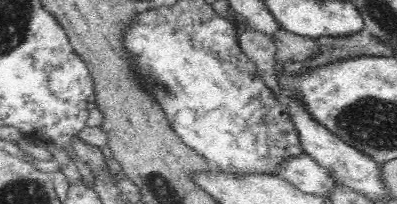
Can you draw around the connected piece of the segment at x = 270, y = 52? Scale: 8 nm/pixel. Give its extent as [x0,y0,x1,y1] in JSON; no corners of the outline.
[238,28,286,101]

